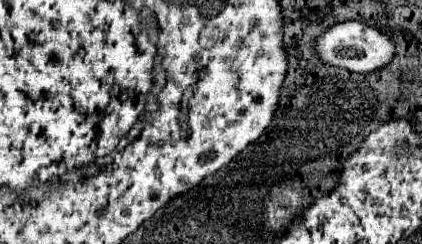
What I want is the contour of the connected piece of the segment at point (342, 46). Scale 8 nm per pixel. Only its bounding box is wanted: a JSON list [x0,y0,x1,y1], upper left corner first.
[315,21,395,73]

